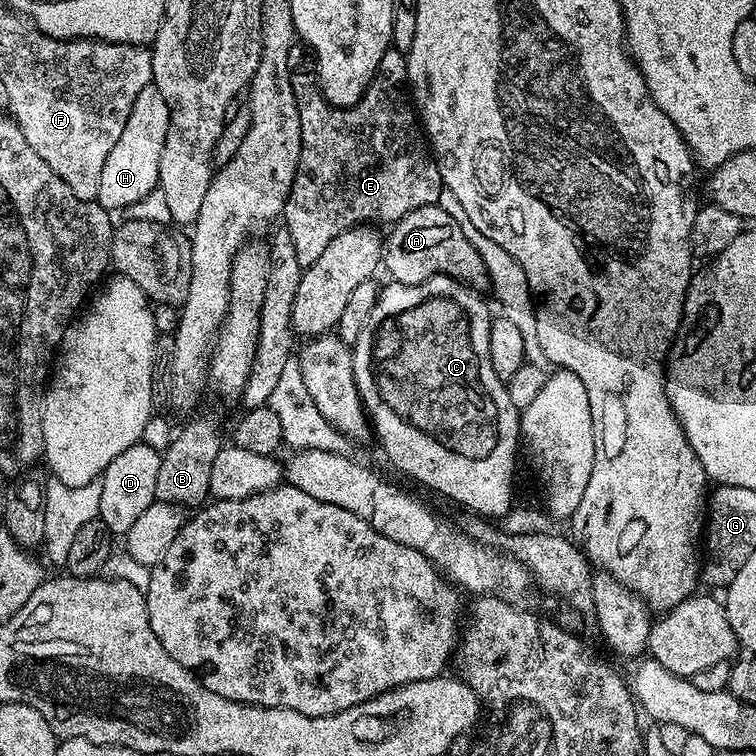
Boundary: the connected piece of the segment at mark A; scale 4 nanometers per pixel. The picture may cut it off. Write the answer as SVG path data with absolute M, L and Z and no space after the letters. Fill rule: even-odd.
M439 204L422 206L391 225L392 233L384 240L383 271L388 271L397 284L426 282L431 276L449 276L476 290L490 280L490 274L482 262L482 254L462 234L458 222L446 214Z

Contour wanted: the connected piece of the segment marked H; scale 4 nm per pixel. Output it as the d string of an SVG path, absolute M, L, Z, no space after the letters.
M147 84L139 92L138 98L134 98L130 118L126 118L126 127L102 166L102 182L98 182L96 200L103 208L125 210L136 202L142 202L158 188L158 162L162 162L162 146L166 146L166 130L169 126L170 110L166 106L166 98L162 98L155 84Z

